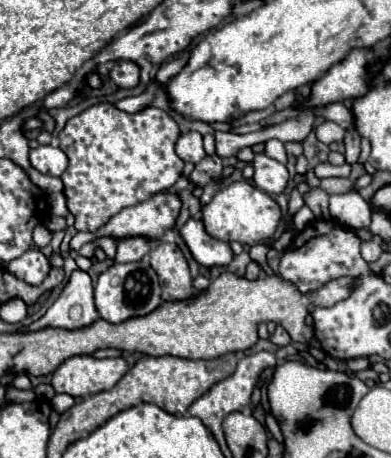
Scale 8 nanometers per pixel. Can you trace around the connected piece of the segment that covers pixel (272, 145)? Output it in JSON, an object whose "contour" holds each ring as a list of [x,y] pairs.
{"contour":[[[269,140],[265,144],[265,150],[263,150],[269,158],[281,162],[281,164],[287,164],[287,152],[285,152],[285,146],[281,140]]]}

